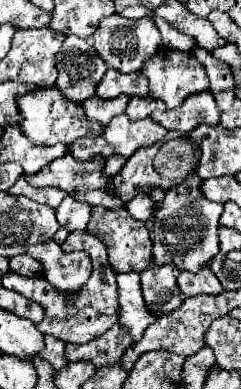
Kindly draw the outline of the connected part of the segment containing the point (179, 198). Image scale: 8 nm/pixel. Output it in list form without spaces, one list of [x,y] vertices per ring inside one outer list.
[[[189,174],[183,184],[171,188],[165,192],[163,202],[159,202],[153,218],[153,230],[151,230],[151,240],[153,240],[153,262],[155,264],[173,264],[179,270],[187,272],[201,272],[203,266],[217,254],[219,250],[219,240],[217,240],[217,230],[219,230],[219,216],[223,212],[223,204],[209,202],[201,194],[201,178],[197,174]]]

